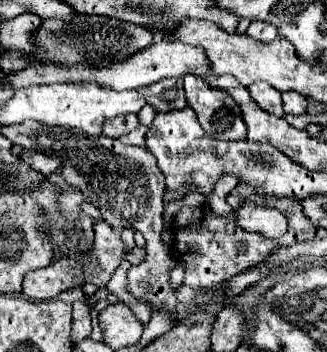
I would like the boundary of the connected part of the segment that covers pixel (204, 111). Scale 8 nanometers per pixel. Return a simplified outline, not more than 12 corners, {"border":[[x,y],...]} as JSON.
{"border":[[184,76],[188,106],[216,140],[242,140],[240,106],[200,76]]}

